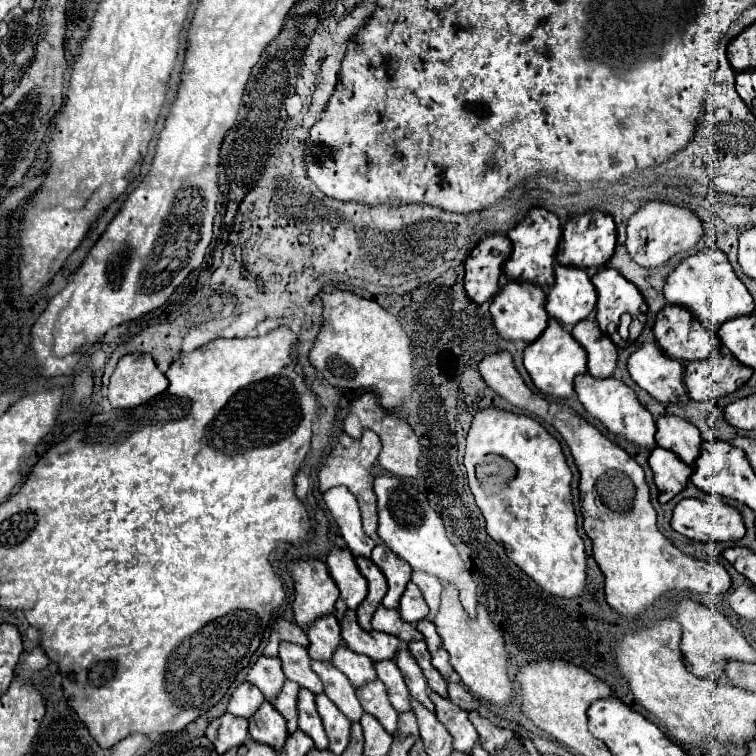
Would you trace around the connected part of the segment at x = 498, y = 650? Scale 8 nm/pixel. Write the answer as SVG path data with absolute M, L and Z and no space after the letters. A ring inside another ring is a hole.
M445 586L441 594L441 608L435 616L437 632L443 640L445 650L451 656L451 666L461 676L461 682L481 700L487 700L495 706L507 706L515 698L513 682L507 676L507 654L503 648L503 636L497 626L491 622L487 610L479 606L477 618L471 620L465 608L459 602L457 590L453 586Z

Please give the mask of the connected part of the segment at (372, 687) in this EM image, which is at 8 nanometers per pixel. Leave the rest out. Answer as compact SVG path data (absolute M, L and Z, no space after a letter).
M373 680L373 684L365 684L365 688L359 688L357 698L363 710L367 714L373 714L389 734L397 732L399 712L391 706L387 690L379 680Z

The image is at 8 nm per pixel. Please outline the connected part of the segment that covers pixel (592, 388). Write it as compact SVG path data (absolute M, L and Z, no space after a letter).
M581 374L575 380L575 392L579 396L579 402L587 410L587 414L591 414L599 422L603 422L603 426L609 432L623 436L637 448L643 448L643 450L657 448L657 442L655 442L657 426L655 426L653 416L641 406L635 392L629 386L625 386L621 380L617 380L613 376L609 380L593 380L593 376L589 376L589 374Z

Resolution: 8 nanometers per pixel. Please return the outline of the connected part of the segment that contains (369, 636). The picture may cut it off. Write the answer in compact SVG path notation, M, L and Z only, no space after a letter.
M347 612L347 618L341 622L341 634L345 644L357 652L357 654L365 654L369 656L373 662L381 662L381 660L393 660L399 652L401 640L397 636L391 634L383 634L383 632L365 632L361 630L361 626L355 620L355 612Z

